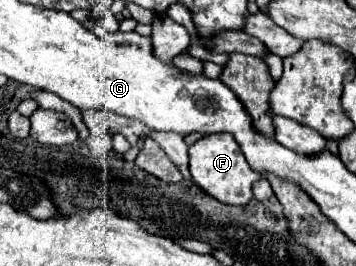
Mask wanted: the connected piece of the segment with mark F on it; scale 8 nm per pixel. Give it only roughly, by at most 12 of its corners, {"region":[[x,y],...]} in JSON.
{"region":[[231,134],[189,146],[195,184],[243,206],[261,178]]}

